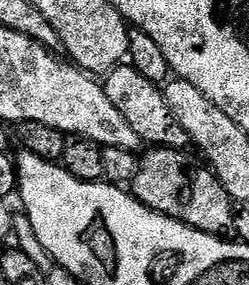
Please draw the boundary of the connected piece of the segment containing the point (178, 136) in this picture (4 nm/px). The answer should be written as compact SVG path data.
M121 65L112 68L103 76L102 86L106 97L110 97L114 109L122 113L122 121L126 121L126 125L130 125L134 133L138 133L141 144L165 147L175 151L184 151L189 146L190 140L186 129L178 125L161 84L142 77L142 73L138 73L138 69L134 69L131 65Z

